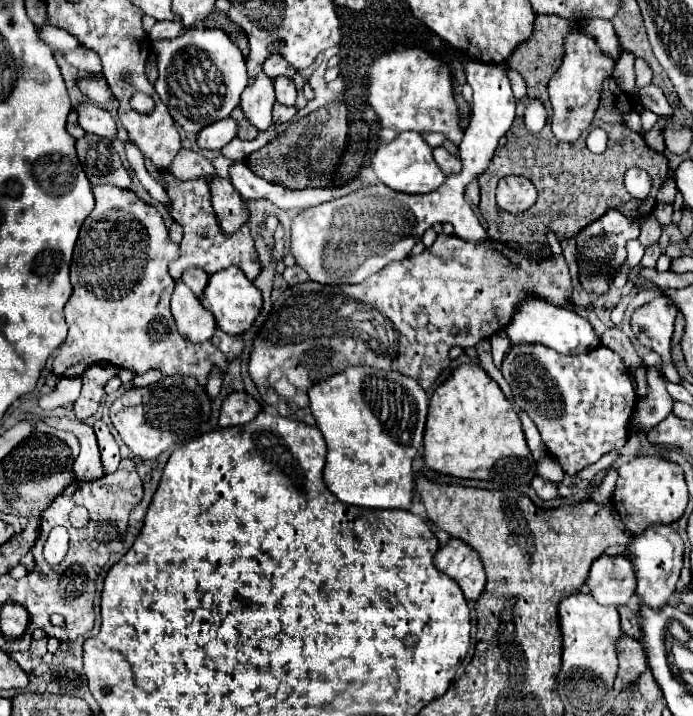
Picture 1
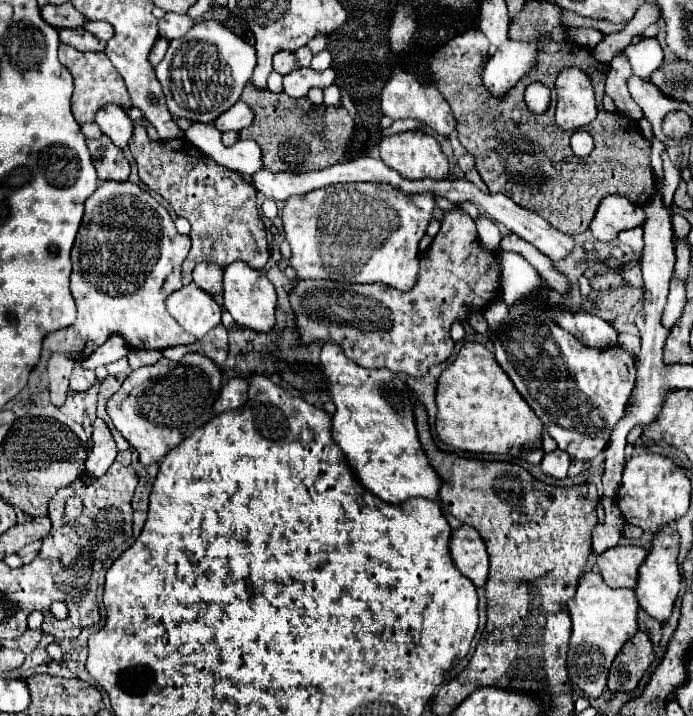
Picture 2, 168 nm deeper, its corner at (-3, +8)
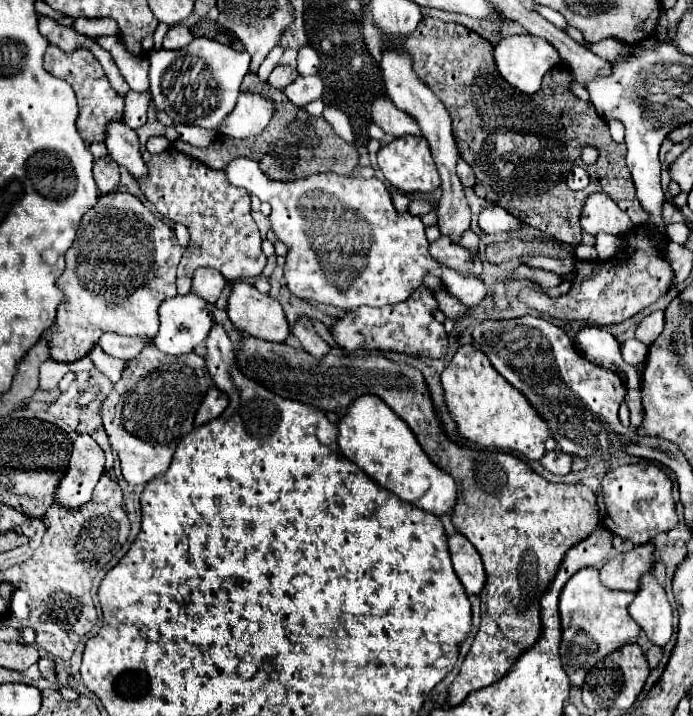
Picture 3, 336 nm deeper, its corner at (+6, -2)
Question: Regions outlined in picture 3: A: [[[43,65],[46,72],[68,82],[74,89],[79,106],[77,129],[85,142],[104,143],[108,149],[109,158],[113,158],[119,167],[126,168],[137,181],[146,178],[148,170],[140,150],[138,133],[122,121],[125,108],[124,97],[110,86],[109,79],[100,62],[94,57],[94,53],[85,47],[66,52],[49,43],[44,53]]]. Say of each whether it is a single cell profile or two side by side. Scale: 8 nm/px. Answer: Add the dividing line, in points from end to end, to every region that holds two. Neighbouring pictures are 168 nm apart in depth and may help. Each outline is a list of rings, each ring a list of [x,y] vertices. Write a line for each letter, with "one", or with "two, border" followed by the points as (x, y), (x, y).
A: two, border (121, 121), (112, 121), (107, 126), (104, 131), (104, 142)

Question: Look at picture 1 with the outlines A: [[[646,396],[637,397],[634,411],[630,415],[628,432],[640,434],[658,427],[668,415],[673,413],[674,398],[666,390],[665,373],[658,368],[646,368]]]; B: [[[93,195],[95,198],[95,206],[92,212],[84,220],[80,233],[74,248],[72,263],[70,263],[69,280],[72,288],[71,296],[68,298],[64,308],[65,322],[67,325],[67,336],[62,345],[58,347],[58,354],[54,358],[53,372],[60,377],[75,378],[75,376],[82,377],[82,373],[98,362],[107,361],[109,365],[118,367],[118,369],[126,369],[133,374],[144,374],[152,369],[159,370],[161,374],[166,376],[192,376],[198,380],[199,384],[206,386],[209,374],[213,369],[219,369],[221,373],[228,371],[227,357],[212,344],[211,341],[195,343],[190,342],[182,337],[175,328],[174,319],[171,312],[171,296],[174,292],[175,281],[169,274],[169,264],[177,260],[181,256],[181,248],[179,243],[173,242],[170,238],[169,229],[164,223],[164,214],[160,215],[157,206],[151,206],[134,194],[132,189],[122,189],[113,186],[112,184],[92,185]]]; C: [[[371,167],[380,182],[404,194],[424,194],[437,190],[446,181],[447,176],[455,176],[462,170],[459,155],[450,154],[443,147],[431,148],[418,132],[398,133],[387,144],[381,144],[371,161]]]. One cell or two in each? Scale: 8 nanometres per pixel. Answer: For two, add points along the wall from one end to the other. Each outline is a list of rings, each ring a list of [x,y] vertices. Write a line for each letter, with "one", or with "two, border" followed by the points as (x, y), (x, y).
A: one
B: one
C: two, border (433, 148), (433, 160), (446, 177)

